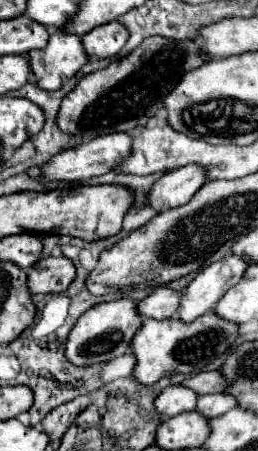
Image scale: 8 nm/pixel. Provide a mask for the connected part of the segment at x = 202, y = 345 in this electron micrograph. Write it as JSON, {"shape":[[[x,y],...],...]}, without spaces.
{"shape":[[[213,310],[199,316],[193,322],[183,322],[177,318],[169,318],[169,320],[147,318],[147,320],[143,320],[143,326],[135,334],[133,344],[131,344],[133,354],[137,358],[133,376],[141,384],[155,384],[163,376],[201,372],[217,356],[231,350],[235,346],[237,336],[239,336],[239,324],[223,320]]]}

